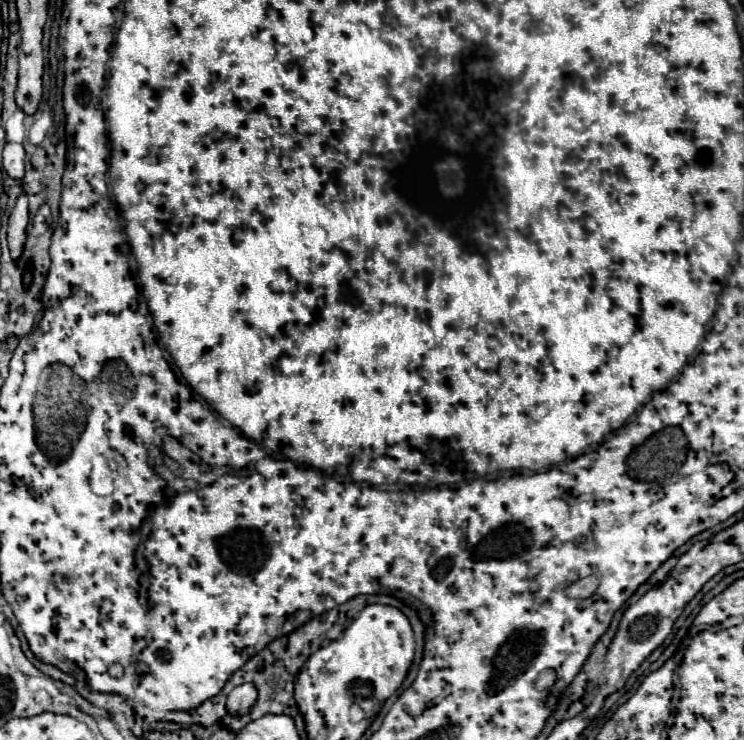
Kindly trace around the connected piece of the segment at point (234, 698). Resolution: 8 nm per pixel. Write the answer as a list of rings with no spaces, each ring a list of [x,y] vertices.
[[[242,683],[234,687],[228,695],[226,709],[230,715],[246,715],[258,701],[258,689],[254,683]]]

